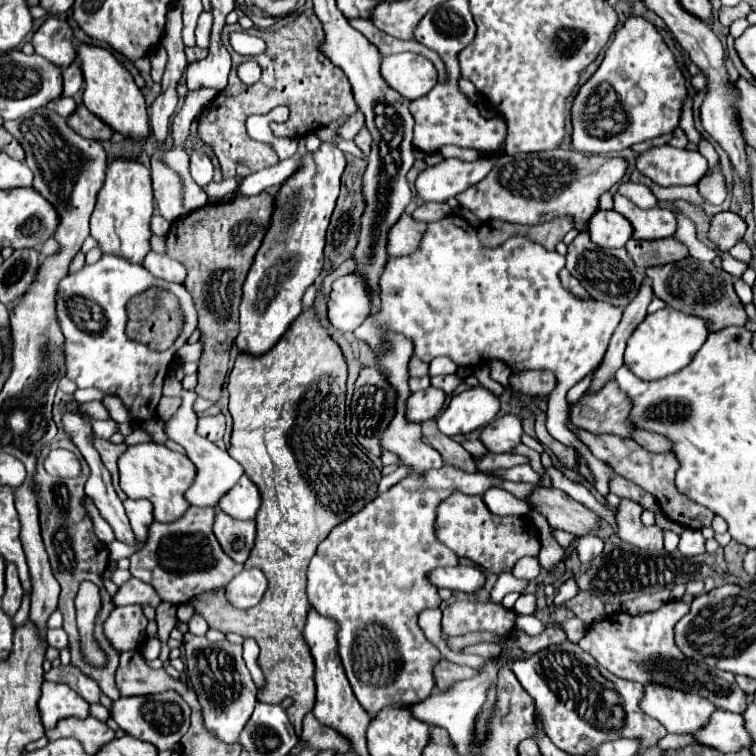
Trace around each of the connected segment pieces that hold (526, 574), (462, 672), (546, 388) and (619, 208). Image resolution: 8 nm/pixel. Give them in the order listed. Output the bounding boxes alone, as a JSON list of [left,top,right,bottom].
[[515,557,541,579],[435,659,477,691],[509,371,555,395],[613,193,677,241]]

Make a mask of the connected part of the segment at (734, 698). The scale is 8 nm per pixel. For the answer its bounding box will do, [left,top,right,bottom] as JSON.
[579,601,747,713]

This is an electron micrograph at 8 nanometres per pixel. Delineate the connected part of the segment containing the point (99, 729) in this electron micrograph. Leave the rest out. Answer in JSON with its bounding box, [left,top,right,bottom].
[45,717,115,755]

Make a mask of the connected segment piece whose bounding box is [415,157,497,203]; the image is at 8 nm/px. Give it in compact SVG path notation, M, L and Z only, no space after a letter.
M481 157L473 163L445 159L443 163L421 171L415 181L415 189L423 201L447 201L449 197L455 197L471 185L479 183L495 165L495 161L495 157Z

